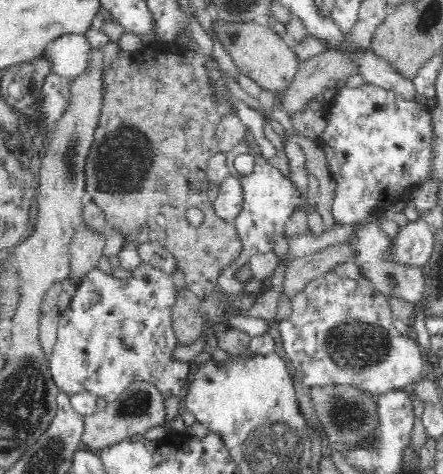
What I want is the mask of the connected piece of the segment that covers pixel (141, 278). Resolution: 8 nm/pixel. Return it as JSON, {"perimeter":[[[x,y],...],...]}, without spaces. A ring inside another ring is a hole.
{"perimeter":[[[143,261],[125,280],[113,278],[96,268],[77,286],[73,300],[61,309],[55,348],[47,356],[49,372],[58,390],[69,397],[79,392],[92,393],[101,404],[106,404],[113,402],[132,382],[147,381],[157,387],[164,400],[179,396],[186,388],[193,367],[172,356],[177,346],[171,313],[177,292],[171,274]]]}

